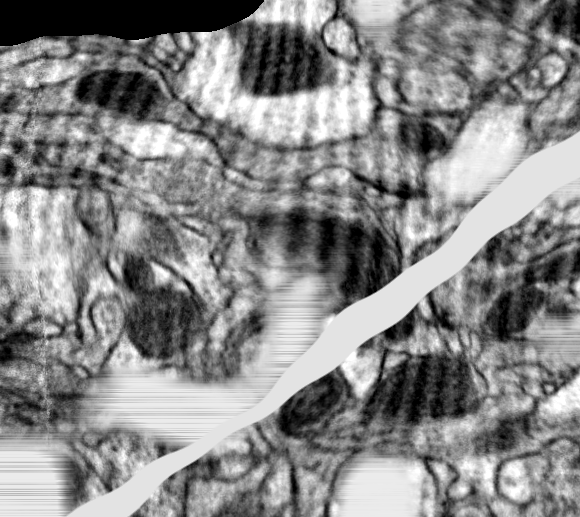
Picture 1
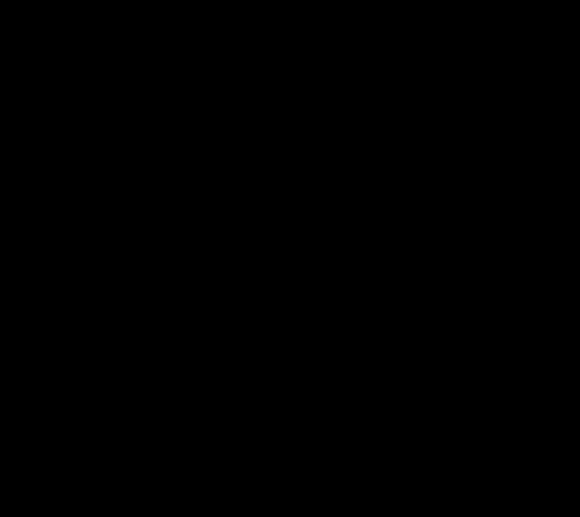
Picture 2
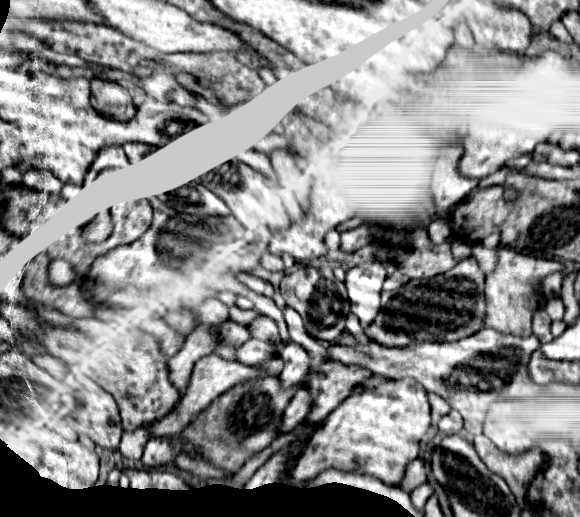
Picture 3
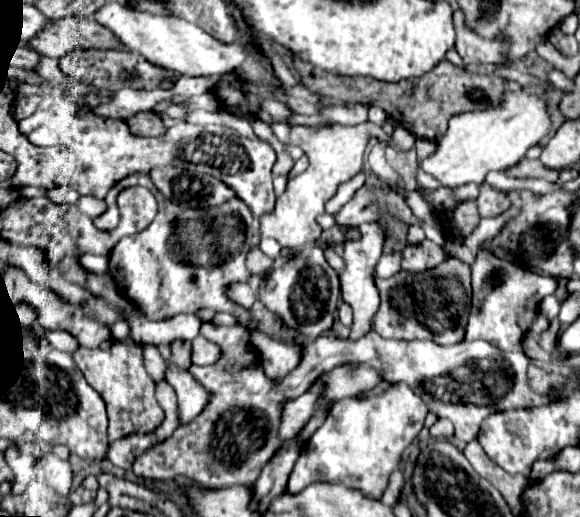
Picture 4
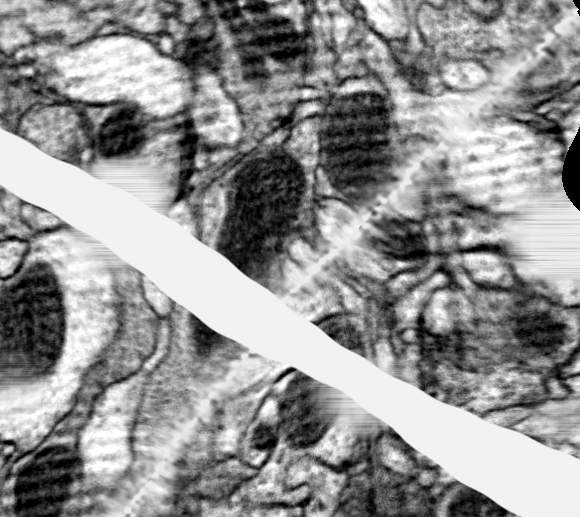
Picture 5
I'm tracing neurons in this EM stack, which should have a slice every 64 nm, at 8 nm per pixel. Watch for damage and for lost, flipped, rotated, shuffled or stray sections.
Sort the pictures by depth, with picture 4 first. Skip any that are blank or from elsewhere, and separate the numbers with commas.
4, 3, 1, 5

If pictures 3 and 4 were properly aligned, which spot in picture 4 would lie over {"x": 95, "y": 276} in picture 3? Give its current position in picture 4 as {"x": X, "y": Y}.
{"x": 117, "y": 264}

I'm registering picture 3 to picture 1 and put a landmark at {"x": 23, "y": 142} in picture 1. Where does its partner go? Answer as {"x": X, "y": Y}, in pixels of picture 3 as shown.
{"x": 27, "y": 18}

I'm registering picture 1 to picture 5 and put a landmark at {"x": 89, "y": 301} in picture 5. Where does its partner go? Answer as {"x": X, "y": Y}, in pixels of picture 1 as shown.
{"x": 305, "y": 117}

